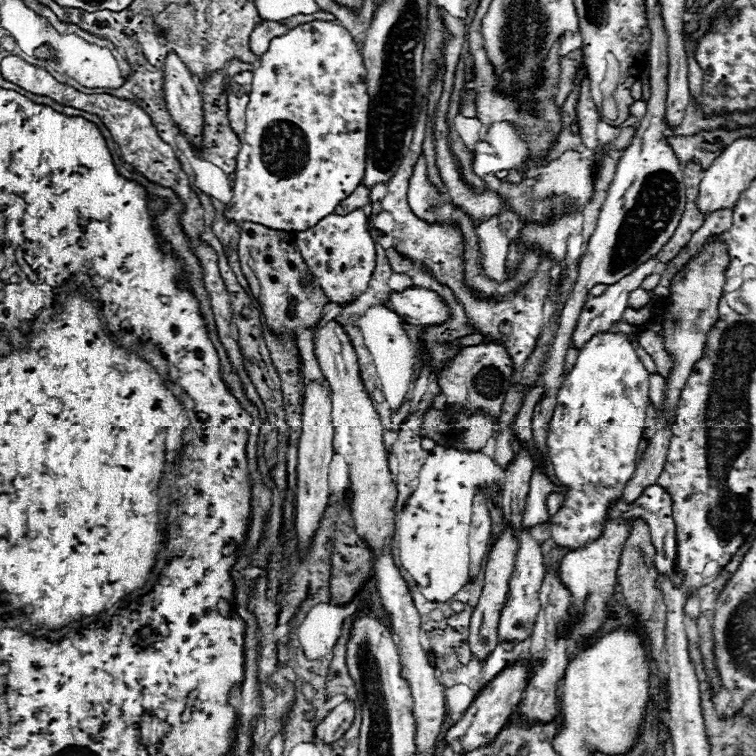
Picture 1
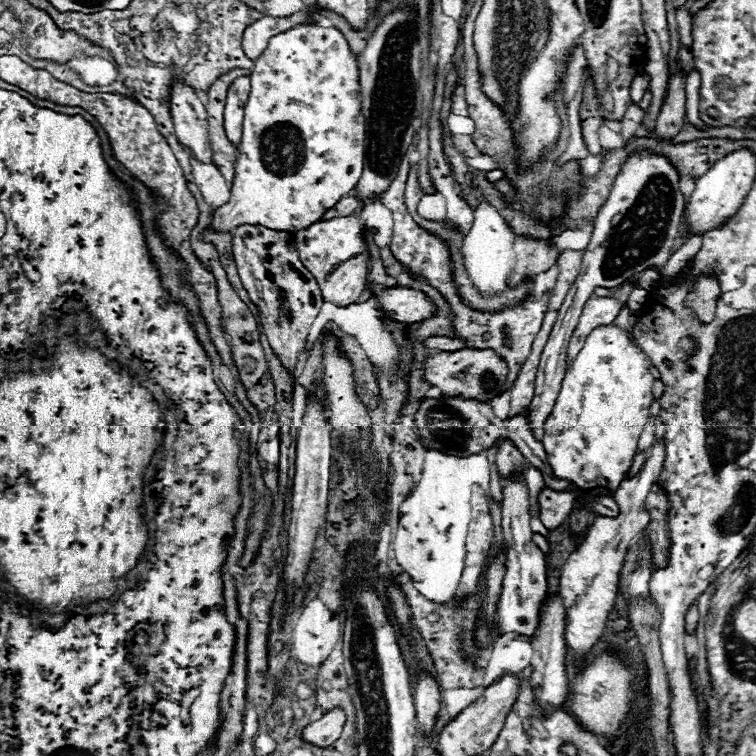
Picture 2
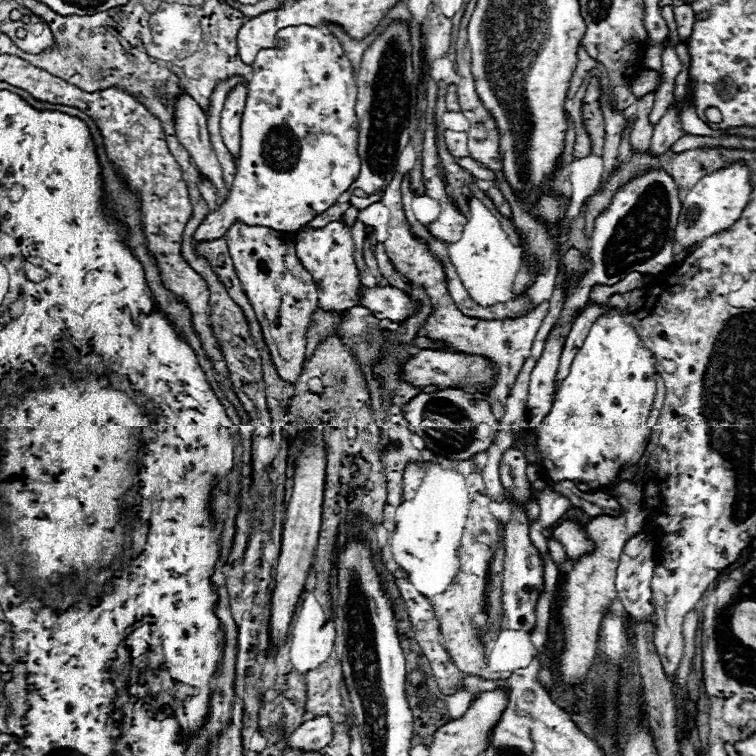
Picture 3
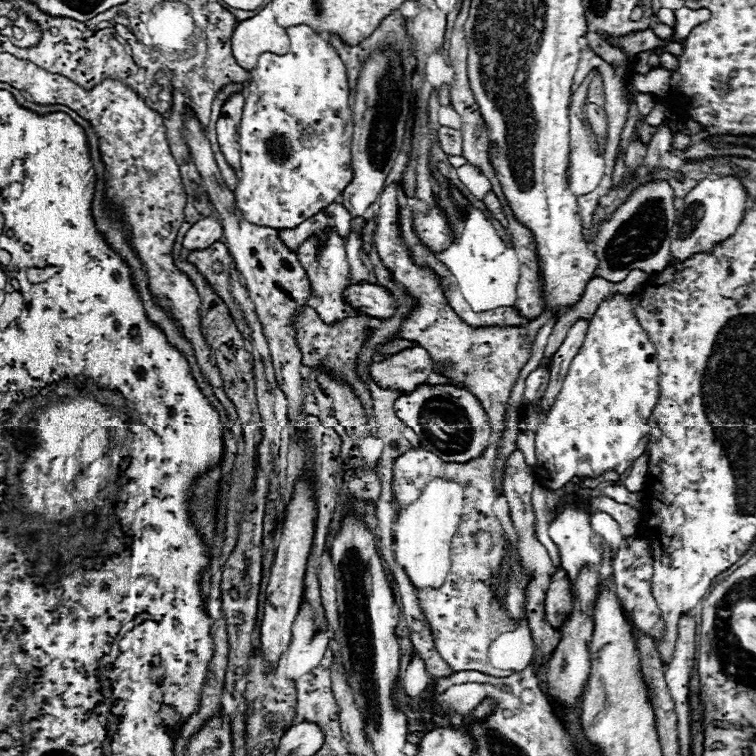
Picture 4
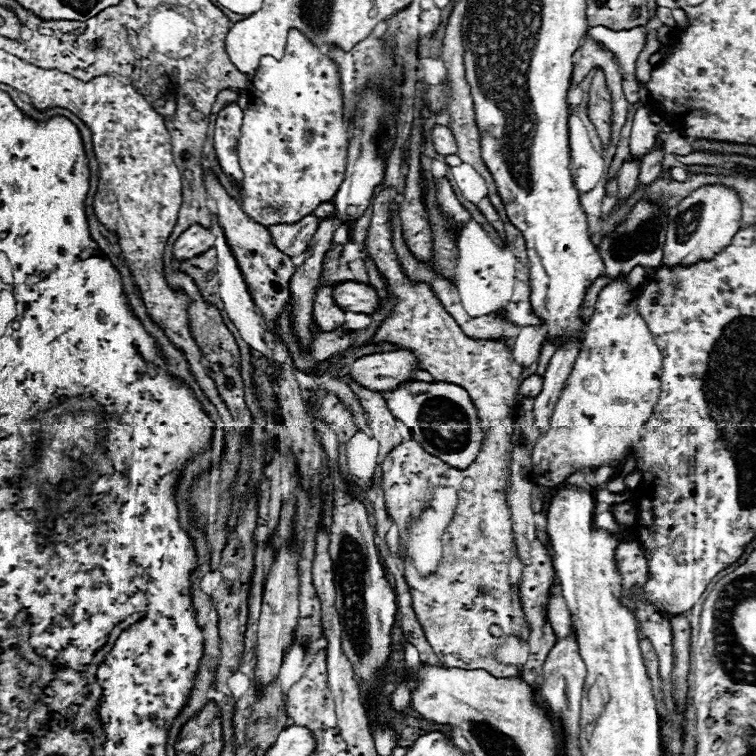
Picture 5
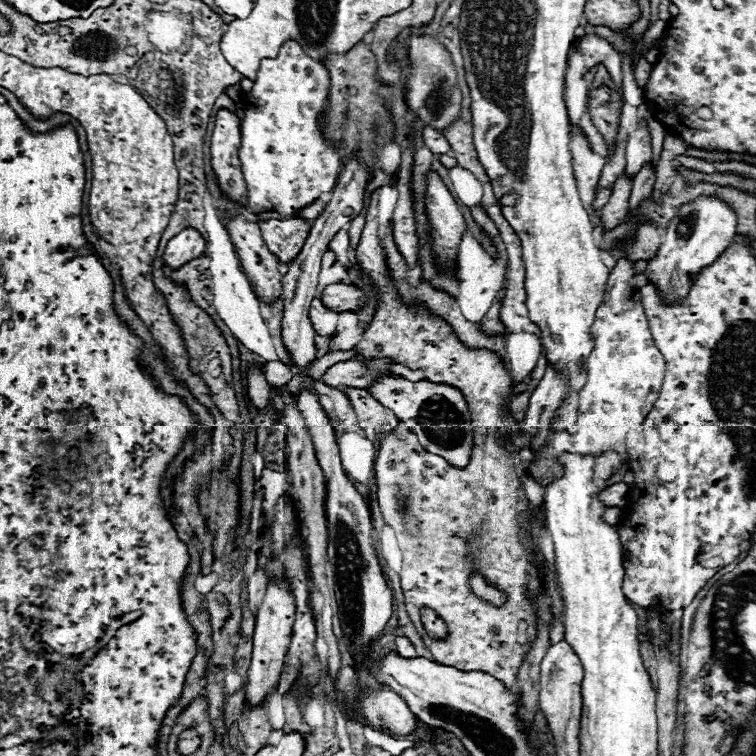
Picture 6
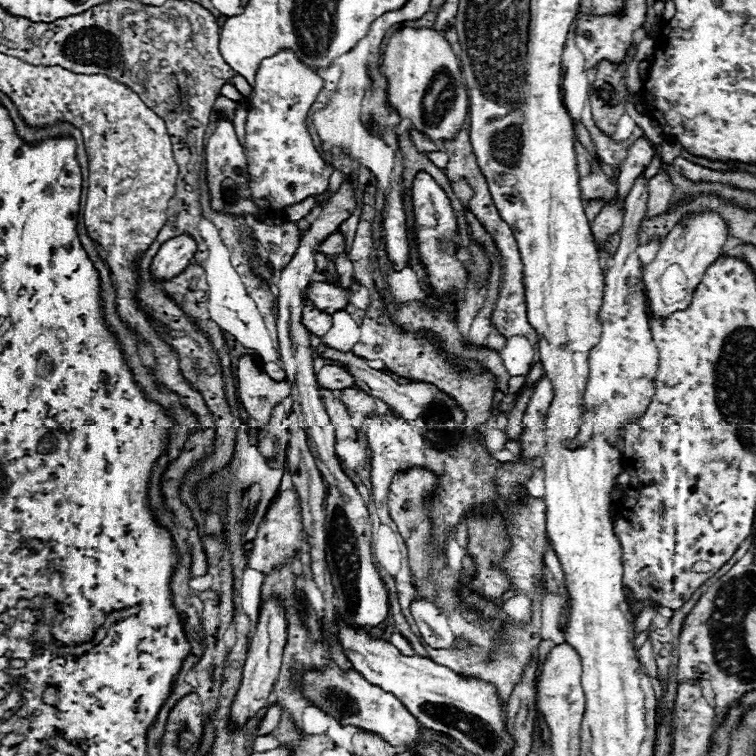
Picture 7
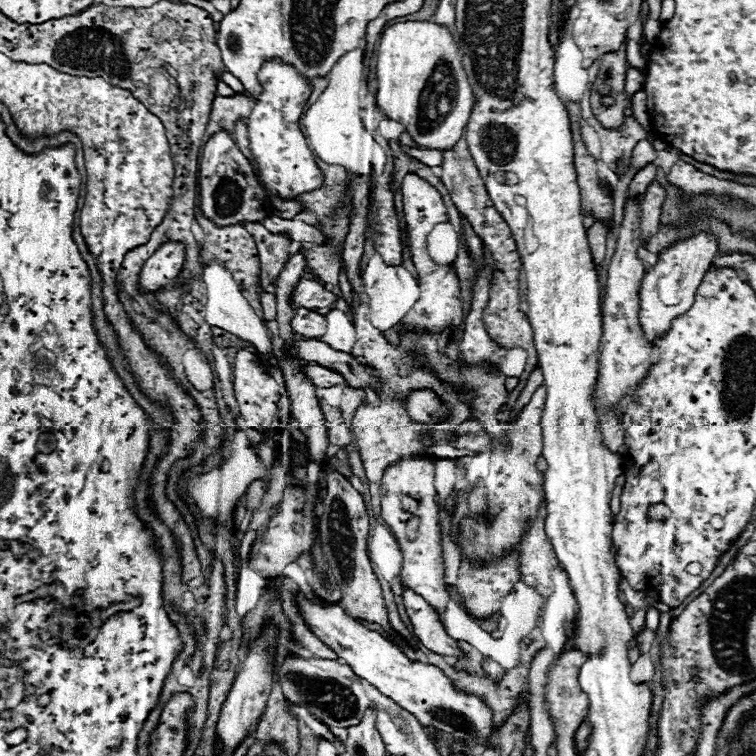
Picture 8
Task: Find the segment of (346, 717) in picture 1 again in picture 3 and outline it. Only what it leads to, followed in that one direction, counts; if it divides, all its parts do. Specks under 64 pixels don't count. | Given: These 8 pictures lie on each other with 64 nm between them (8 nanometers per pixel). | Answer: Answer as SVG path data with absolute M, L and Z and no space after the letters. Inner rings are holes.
M318 716L314 720L304 722L286 740L292 748L302 748L304 752L310 752L310 750L320 750L326 744L330 744L332 736L334 736L332 718L330 716Z

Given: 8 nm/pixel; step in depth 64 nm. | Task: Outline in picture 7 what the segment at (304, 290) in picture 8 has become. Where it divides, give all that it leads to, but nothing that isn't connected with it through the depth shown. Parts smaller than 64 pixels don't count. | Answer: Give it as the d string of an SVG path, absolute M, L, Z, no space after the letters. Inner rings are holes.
M314 282L310 286L310 294L306 294L306 296L308 296L308 302L318 306L320 310L330 310L330 314L334 314L350 304L348 294L350 294L350 290L346 290L338 284Z

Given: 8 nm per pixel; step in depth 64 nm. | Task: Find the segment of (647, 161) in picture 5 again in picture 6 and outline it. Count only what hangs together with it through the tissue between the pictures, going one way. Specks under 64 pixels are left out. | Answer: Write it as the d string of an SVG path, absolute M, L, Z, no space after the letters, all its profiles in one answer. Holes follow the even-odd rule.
M652 160L646 162L640 172L634 176L634 188L632 188L632 196L630 196L630 210L638 210L640 202L650 196L652 188L654 188L654 182L656 182L656 168L652 166Z

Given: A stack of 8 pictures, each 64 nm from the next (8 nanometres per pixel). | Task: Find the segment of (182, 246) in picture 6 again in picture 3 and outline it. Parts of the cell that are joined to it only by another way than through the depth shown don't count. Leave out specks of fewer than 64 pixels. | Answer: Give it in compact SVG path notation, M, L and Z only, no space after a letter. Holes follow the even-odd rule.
M306 24L280 30L278 38L286 40L286 46L260 50L252 64L240 128L242 142L240 156L236 160L236 178L226 202L208 214L196 230L196 240L220 238L234 222L268 226L282 232L298 232L318 214L328 210L360 174L358 118L354 110L358 86L354 80L352 62L346 58L338 38Z

